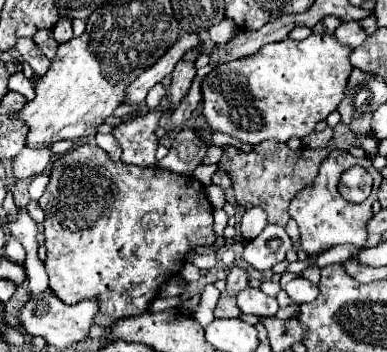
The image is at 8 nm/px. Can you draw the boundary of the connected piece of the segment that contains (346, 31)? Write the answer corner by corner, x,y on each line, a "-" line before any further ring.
342,22
336,28
334,36
338,38
338,42
342,42
344,46
350,46
350,48
356,48
366,40
366,34
358,22
346,22
346,24

